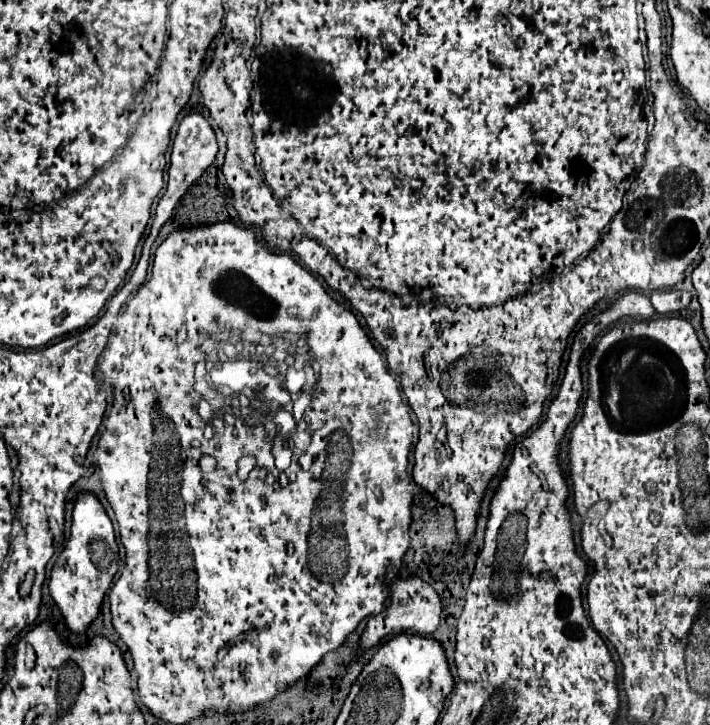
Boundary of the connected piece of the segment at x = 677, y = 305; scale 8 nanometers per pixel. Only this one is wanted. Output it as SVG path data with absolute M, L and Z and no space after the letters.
M657 290L651 294L651 304L659 314L683 310L687 308L689 302L691 302L691 294L685 290Z

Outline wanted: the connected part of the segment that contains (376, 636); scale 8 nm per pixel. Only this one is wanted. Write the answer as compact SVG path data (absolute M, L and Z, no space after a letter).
M409 578L409 580L399 580L391 584L391 604L385 612L381 612L379 616L369 618L367 628L361 636L361 646L363 648L371 648L375 646L383 636L389 634L399 634L403 630L415 630L415 634L423 634L429 636L437 630L439 626L439 616L441 616L441 600L437 596L437 592L423 580L419 578Z

